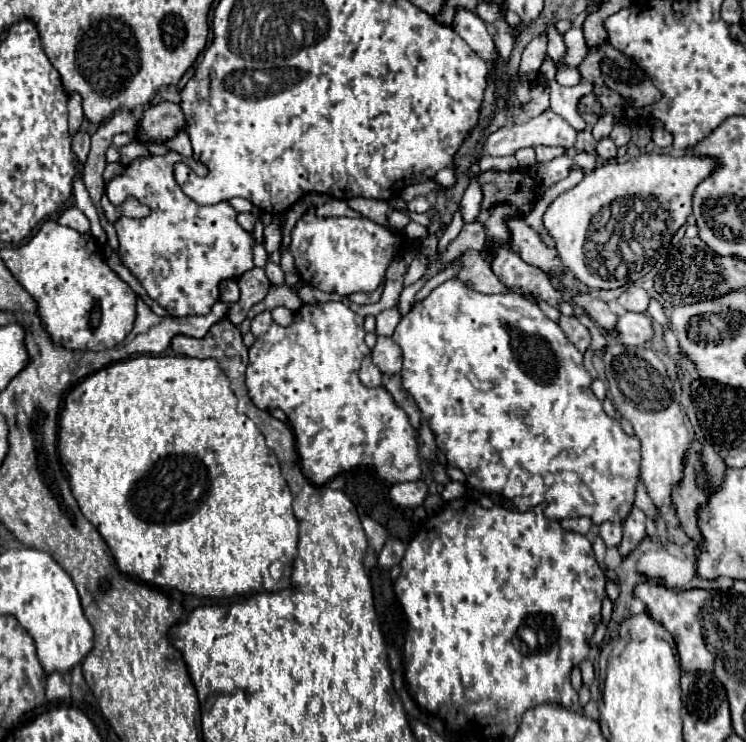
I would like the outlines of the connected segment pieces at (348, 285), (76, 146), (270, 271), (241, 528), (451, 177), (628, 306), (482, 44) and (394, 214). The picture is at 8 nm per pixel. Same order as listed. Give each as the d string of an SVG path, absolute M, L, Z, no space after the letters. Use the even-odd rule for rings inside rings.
M305 212L291 234L291 254L295 258L295 268L305 284L315 286L323 292L337 292L339 296L351 296L355 292L371 292L385 280L385 270L391 258L395 258L399 244L403 242L397 234L379 226L363 216L357 218L319 218L313 212Z
M75 132L75 136L73 136L73 152L77 154L77 158L81 160L81 162L85 162L85 158L87 158L87 152L89 152L89 134L87 132Z
M267 262L267 266L265 266L265 274L267 274L267 278L271 280L271 284L283 284L283 270L281 270L279 264L275 264L275 262Z
M139 356L125 362L115 362L85 378L66 395L63 403L59 420L60 460L69 472L71 490L81 512L107 542L121 574L149 586L173 588L201 598L223 598L249 592L277 592L281 590L281 586L285 586L297 554L297 520L291 508L293 498L285 478L281 476L275 452L265 444L261 430L245 414L237 412L237 398L229 388L225 372L215 360L199 360L189 356ZM277 558L283 560L287 568L283 578L273 580L269 574L269 564Z
M449 166L449 168L443 168L435 180L441 184L441 186L453 186L457 182L457 174L455 174L455 166Z
M629 286L619 298L617 302L625 308L625 310L631 310L631 312L645 312L647 306L649 306L649 294L641 288L641 286Z
M457 10L455 18L453 18L453 28L487 62L499 58L495 54L493 36L489 34L485 22L475 12L471 12L471 10Z
M390 209L388 211L387 216L388 216L389 224L391 224L391 226L393 226L394 228L400 230L403 230L403 228L405 228L405 226L409 222L407 214L404 214L396 210Z

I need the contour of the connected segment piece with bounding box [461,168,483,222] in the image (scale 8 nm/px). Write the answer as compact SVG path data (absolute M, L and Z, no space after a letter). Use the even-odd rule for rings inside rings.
M475 168L473 172L475 172L475 178L471 180L471 184L469 184L469 188L465 190L463 200L461 200L463 220L465 220L465 222L471 222L471 220L479 214L479 210L481 210L481 198L483 198L481 186L479 186L479 182L477 182L477 172L479 172L479 170Z

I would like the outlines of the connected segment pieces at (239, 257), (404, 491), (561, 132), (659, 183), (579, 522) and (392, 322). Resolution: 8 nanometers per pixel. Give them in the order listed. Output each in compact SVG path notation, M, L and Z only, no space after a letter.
M167 152L165 156L139 156L135 158L125 170L115 176L107 184L107 198L113 206L121 206L129 196L135 196L141 204L145 204L151 212L147 218L127 218L121 216L115 222L115 230L119 236L119 256L125 268L141 282L147 290L149 298L153 298L159 306L163 306L171 316L195 316L195 314L209 314L211 306L219 300L219 282L223 280L237 280L245 272L253 268L253 246L255 238L251 232L243 230L237 222L237 212L231 204L215 204L215 206L201 206L193 202L177 184L173 166L177 162L185 162L193 172L207 170L205 164L197 162L195 158L185 158L177 152Z
M423 480L399 482L399 484L393 484L389 490L389 500L403 508L419 506L425 496L427 496L427 484Z
M545 110L525 124L505 126L489 134L483 146L483 154L509 156L521 148L535 148L539 144L573 148L575 138L577 130L565 118L561 118L553 110Z
M641 154L637 162L607 162L605 166L597 166L593 172L585 174L585 178L573 186L571 190L559 194L543 214L543 226L549 232L549 236L555 240L557 258L565 266L573 278L577 278L581 284L589 288L619 288L627 282L625 276L615 274L611 278L601 278L599 274L591 274L585 262L585 236L587 228L591 224L591 218L607 204L611 204L617 198L635 198L635 196L653 196L667 204L667 210L671 214L671 226L669 234L675 234L679 226L685 224L687 216L691 214L691 196L695 186L707 178L715 168L715 162L711 158L697 158L693 154L683 156L663 156L663 154Z
M581 516L581 518L569 518L569 520L563 520L561 526L563 526L565 530L573 530L573 532L579 532L579 534L587 534L587 532L591 530L593 522L591 522L589 518Z
M387 308L377 316L377 330L375 334L383 334L383 336L391 336L393 330L397 328L397 324L401 322L401 312L399 308Z

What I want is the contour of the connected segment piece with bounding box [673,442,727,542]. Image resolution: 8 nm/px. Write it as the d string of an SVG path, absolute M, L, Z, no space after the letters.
M693 442L685 454L685 474L683 474L683 480L673 488L673 508L675 508L675 514L679 518L679 524L681 528L685 530L685 534L699 542L701 540L701 532L697 528L697 506L701 506L717 488L719 484L723 482L723 474L725 474L725 462L719 458L719 454L713 450L711 444L705 444L705 442Z

